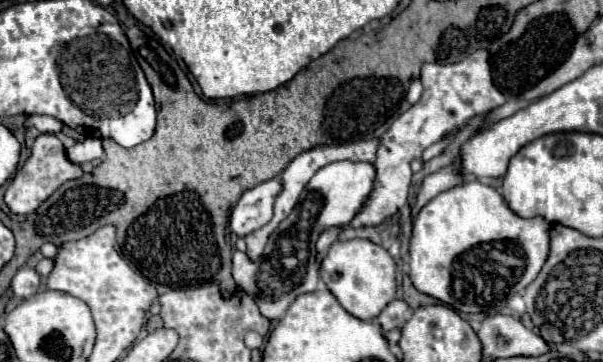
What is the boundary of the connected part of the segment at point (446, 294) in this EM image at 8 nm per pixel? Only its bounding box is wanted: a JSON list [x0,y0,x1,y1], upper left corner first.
[408,178,550,314]

